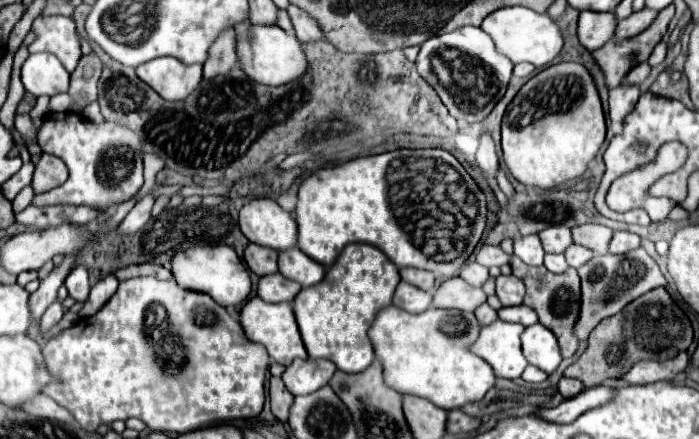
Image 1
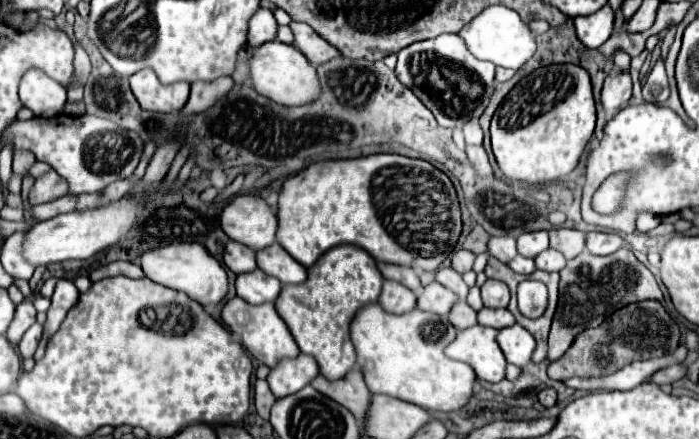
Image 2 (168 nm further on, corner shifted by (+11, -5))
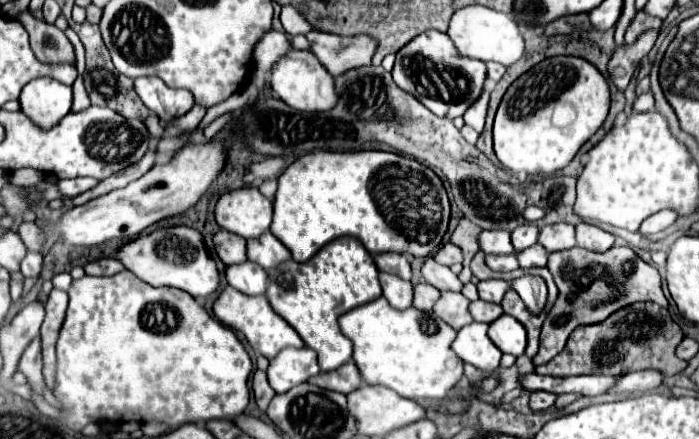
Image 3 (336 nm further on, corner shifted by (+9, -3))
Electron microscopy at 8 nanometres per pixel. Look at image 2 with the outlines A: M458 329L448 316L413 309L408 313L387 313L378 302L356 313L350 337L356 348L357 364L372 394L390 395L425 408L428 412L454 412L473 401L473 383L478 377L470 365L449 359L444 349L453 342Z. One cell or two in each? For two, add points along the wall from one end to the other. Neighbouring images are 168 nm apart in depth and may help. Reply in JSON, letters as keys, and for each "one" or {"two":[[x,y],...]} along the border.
{"A":"one"}

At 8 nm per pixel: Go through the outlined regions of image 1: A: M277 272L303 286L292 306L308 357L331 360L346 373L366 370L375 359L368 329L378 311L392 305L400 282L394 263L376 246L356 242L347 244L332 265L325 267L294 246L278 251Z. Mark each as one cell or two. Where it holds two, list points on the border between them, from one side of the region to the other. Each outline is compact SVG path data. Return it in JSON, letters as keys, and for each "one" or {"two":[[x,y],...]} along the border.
{"A":{"two":[[327,267],[319,281],[303,287]]}}

